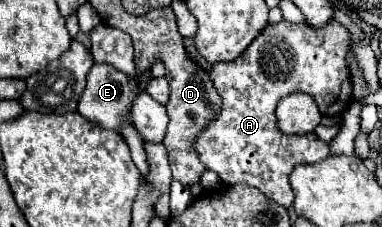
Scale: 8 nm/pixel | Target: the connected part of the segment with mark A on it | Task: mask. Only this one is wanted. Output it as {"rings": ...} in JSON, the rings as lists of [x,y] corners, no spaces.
{"rings":[[[336,20],[328,22],[330,26],[314,28],[308,24],[294,24],[294,22],[276,22],[266,26],[254,42],[234,60],[234,62],[218,62],[212,64],[210,80],[214,82],[214,88],[218,90],[222,98],[222,108],[216,114],[216,118],[196,136],[194,150],[200,158],[200,162],[206,166],[206,170],[212,170],[220,176],[220,180],[238,184],[246,182],[260,192],[264,192],[270,200],[278,202],[284,208],[290,208],[294,202],[292,188],[288,184],[288,176],[298,164],[314,164],[322,158],[330,156],[330,146],[322,142],[316,134],[282,134],[276,126],[276,104],[280,98],[292,92],[304,92],[310,94],[316,104],[320,106],[322,114],[342,114],[352,104],[352,76],[346,64],[346,54],[350,48],[350,32]]]}

